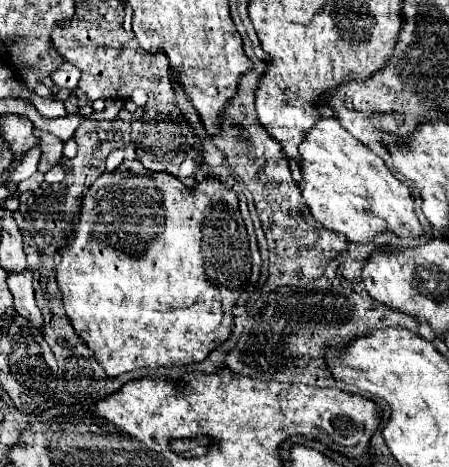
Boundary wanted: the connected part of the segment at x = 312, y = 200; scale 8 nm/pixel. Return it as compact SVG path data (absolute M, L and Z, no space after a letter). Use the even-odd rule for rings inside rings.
M319 118L315 126L305 134L303 142L299 144L299 168L301 168L301 196L305 204L311 208L313 218L323 224L327 230L337 230L347 236L351 242L369 242L377 232L391 230L399 236L419 236L421 224L415 216L413 196L405 182L395 178L387 164L373 154L365 144L355 140L335 118Z

